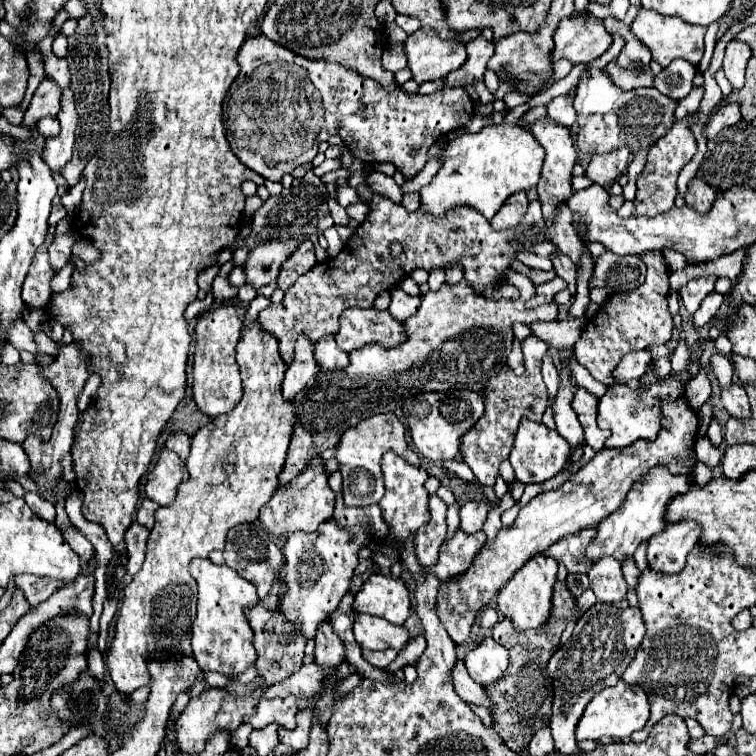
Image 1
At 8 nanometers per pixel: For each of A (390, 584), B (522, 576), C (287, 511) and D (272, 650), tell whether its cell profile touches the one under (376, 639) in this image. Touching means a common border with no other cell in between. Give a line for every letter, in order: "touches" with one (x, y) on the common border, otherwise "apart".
A: touches (380, 616)
B: apart
C: apart
D: apart

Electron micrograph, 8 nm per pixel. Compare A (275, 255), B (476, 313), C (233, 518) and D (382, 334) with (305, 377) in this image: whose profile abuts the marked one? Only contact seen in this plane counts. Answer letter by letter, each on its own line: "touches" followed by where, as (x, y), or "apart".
A: apart
B: touches (305, 387)
C: touches (281, 387)
D: apart

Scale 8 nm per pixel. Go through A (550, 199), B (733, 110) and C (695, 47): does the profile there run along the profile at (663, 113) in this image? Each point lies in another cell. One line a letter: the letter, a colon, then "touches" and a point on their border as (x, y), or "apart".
A: touches (574, 143)
B: apart
C: apart

